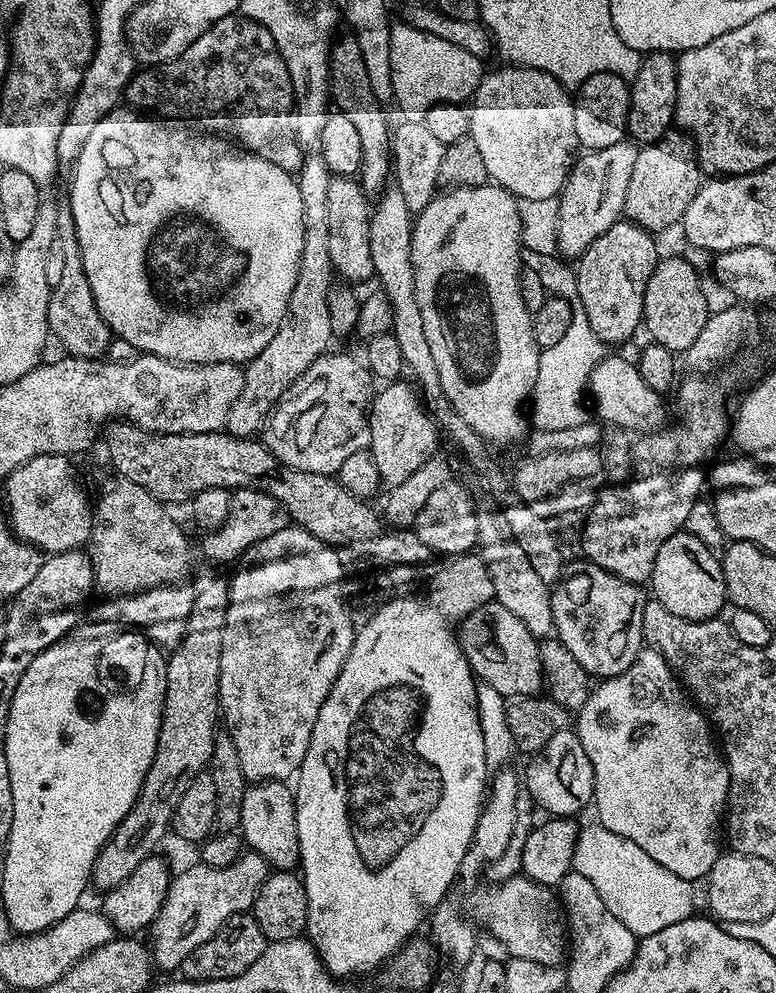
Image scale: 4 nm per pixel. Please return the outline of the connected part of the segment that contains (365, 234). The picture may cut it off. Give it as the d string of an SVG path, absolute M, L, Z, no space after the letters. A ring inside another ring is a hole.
M332 176L327 187L327 225L330 229L329 256L333 273L344 282L372 280L374 262L370 256L370 226L373 209L368 206L369 195L359 179L350 176Z

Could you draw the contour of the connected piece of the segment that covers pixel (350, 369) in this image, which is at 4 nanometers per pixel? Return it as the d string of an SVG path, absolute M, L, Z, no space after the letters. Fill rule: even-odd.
M330 355L317 358L289 386L262 428L262 442L280 463L323 476L339 473L350 454L368 448L368 410L374 395L374 377L361 361Z

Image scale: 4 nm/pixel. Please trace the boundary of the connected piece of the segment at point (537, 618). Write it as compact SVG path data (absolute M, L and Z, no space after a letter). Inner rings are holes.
M500 510L493 511L477 511L478 534L476 538L478 541L478 555L490 570L490 578L494 582L494 599L502 606L506 606L506 610L512 611L526 625L526 630L530 630L530 634L534 634L537 638L551 637L554 629L552 626L552 598L549 585L544 584L542 579L538 578L538 573L530 564L525 551L522 550L515 538L512 537L510 526L507 525L504 513Z

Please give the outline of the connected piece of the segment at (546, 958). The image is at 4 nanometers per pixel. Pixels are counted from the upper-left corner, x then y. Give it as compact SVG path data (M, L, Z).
M523 874L489 885L473 894L471 919L502 942L512 958L542 962L542 966L559 965L566 956L566 917L557 893Z

